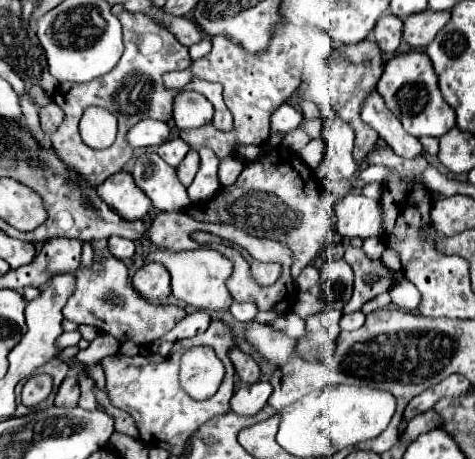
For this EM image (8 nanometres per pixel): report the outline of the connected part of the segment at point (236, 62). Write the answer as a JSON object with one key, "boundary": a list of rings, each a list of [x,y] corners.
{"boundary":[[[285,24],[275,28],[275,38],[271,46],[263,54],[245,54],[241,46],[235,46],[231,40],[223,36],[211,38],[211,52],[205,58],[193,60],[187,68],[189,78],[205,78],[213,82],[221,82],[225,92],[223,98],[231,114],[235,116],[235,130],[221,132],[215,126],[199,126],[191,130],[181,130],[181,138],[191,146],[191,150],[211,148],[219,158],[231,156],[237,150],[237,144],[265,144],[271,130],[271,114],[289,100],[295,88],[301,82],[301,62],[295,48],[301,48],[303,40],[299,40],[297,26]]]}

